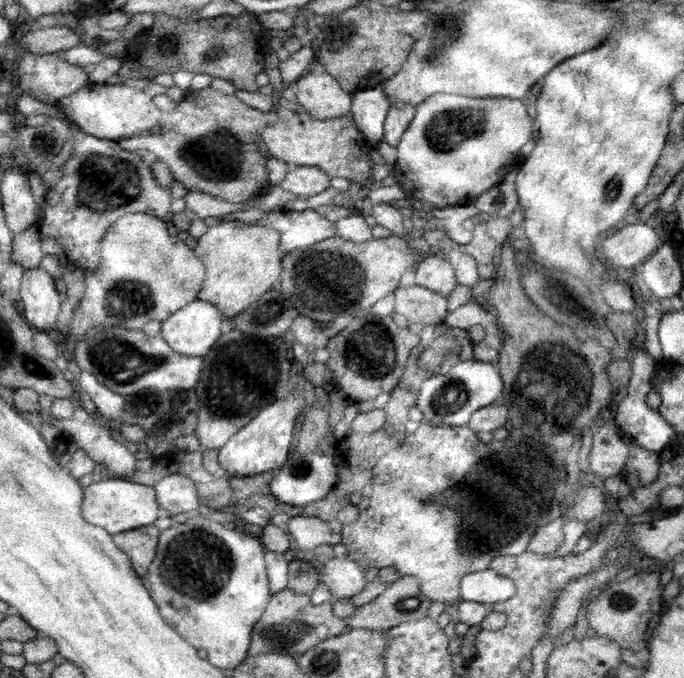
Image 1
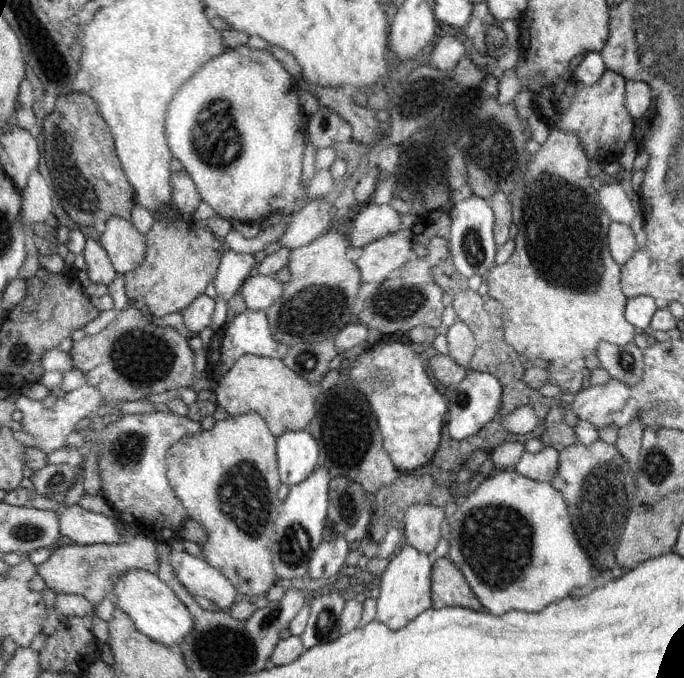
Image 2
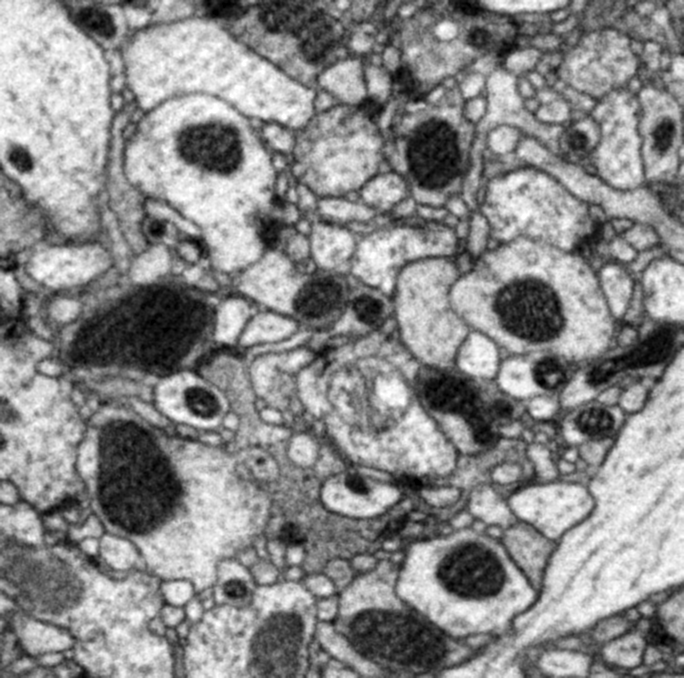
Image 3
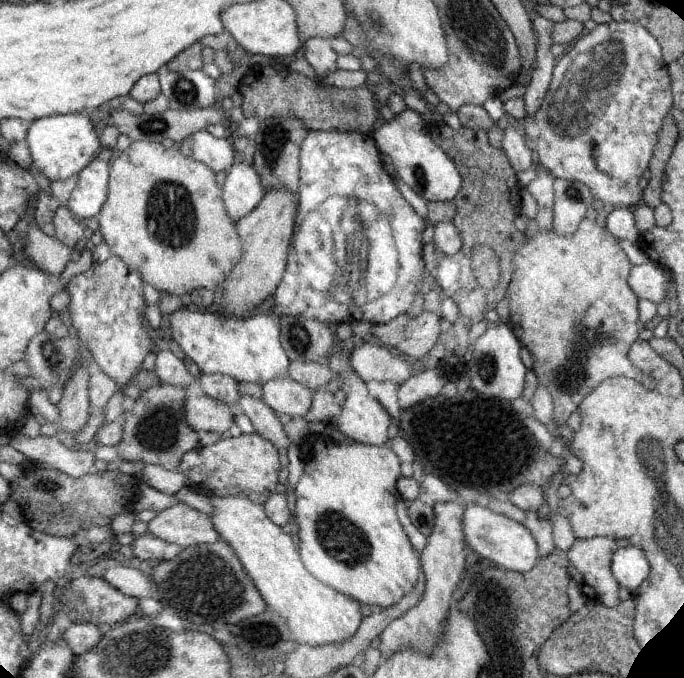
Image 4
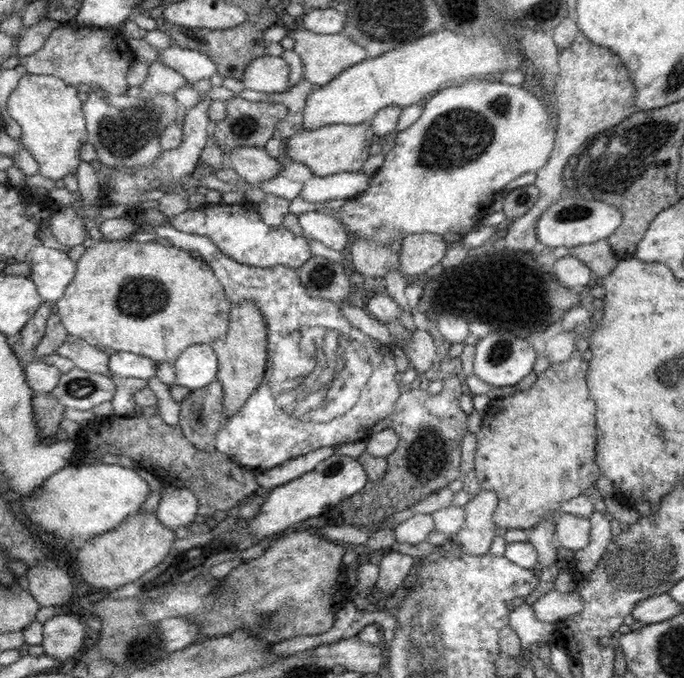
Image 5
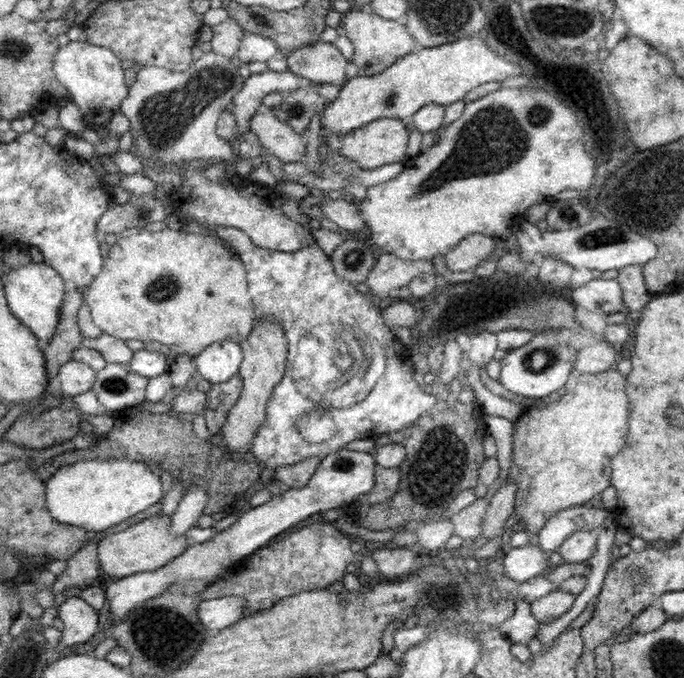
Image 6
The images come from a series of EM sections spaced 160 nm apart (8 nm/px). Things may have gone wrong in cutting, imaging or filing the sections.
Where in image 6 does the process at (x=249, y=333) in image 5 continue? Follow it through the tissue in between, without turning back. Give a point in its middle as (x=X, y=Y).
(x=267, y=350)

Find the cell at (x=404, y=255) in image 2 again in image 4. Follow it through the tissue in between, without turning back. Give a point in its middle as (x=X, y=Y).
(x=371, y=360)

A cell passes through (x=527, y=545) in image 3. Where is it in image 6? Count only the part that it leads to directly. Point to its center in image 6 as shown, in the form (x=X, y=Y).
(x=150, y=546)

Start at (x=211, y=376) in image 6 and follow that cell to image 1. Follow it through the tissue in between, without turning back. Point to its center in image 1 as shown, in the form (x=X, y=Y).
(x=195, y=330)

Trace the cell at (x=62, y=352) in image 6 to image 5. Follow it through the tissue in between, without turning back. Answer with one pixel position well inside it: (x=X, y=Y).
(x=33, y=334)

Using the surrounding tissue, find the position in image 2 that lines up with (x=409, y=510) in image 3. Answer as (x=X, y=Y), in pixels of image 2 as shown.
(x=465, y=463)

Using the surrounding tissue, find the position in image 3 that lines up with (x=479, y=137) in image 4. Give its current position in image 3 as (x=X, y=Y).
(x=339, y=558)

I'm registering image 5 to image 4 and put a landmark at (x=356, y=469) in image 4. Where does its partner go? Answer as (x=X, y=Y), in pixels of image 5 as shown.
(x=432, y=207)

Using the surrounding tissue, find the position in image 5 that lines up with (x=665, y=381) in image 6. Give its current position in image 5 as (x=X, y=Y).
(x=637, y=357)

